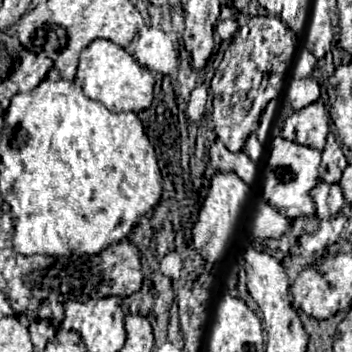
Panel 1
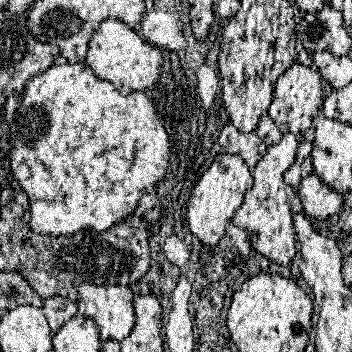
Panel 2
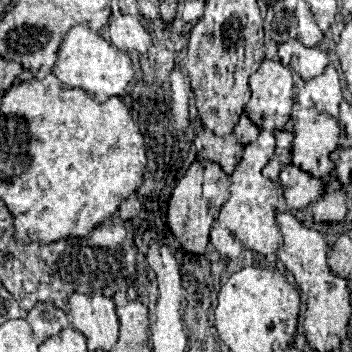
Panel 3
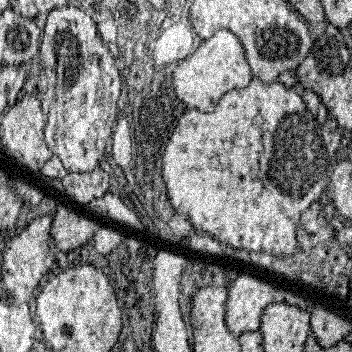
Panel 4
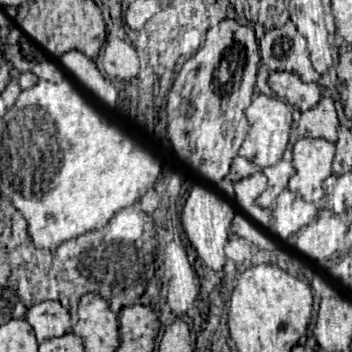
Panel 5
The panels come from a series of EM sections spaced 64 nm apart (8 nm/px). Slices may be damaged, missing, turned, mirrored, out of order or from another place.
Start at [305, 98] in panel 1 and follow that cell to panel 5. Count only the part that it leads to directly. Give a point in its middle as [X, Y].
[305, 96]

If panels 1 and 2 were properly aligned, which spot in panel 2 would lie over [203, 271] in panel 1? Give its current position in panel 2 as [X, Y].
[203, 246]

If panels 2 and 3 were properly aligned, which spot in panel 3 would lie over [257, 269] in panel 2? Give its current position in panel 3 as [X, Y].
[242, 266]

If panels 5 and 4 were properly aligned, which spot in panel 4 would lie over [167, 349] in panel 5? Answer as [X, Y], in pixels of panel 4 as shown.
[179, 342]

